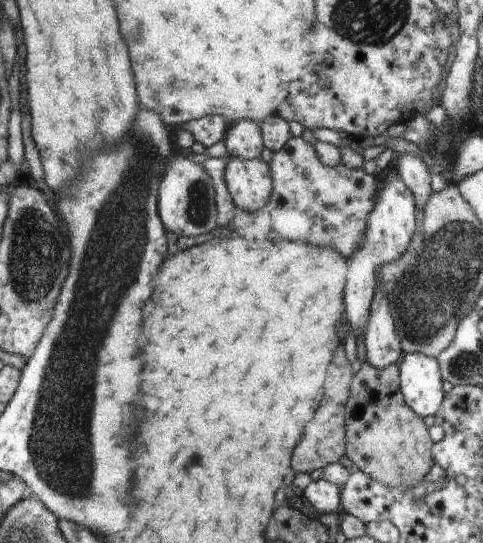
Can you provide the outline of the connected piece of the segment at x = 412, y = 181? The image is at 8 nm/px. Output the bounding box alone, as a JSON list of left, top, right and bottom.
[394,154,434,211]

